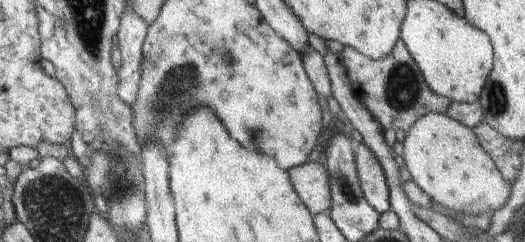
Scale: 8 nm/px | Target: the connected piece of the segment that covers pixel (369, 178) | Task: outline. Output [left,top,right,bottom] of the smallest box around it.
[351,138,391,212]

